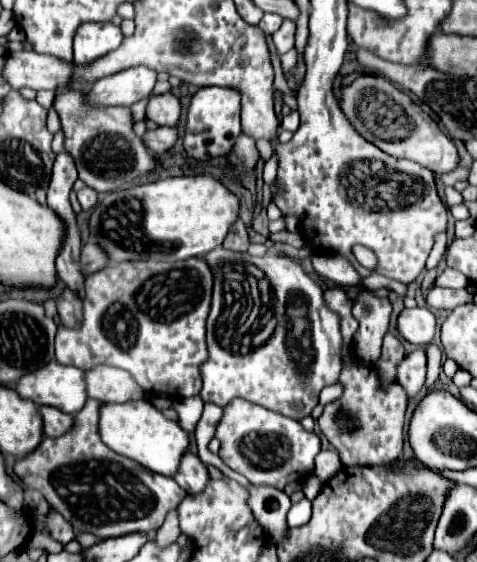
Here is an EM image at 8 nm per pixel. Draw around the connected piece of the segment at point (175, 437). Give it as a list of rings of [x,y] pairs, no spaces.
[[[148,400],[124,402],[124,404],[104,404],[100,408],[98,432],[102,442],[116,454],[128,456],[152,472],[174,476],[178,468],[178,458],[188,450],[188,434],[178,422],[168,420],[156,410]]]

